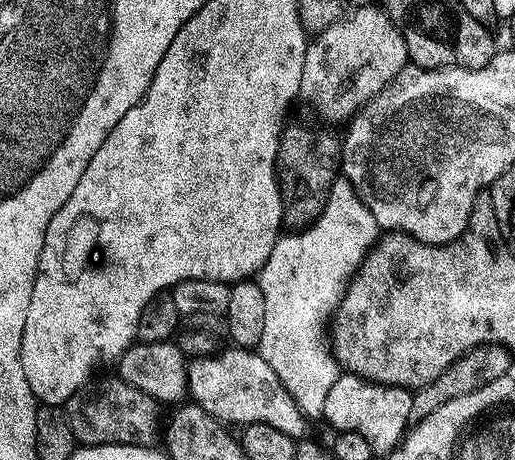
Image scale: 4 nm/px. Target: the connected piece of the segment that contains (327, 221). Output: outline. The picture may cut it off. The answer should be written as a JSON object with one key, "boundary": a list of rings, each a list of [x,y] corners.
{"boundary":[[[344,179],[334,181],[323,204],[325,206],[322,207],[317,222],[310,229],[305,229],[302,233],[286,232],[278,237],[267,263],[259,274],[265,308],[263,335],[259,346],[261,358],[268,363],[271,371],[275,371],[279,383],[283,383],[291,399],[301,408],[302,414],[306,418],[315,419],[321,417],[327,391],[331,391],[335,379],[339,376],[339,366],[327,340],[327,326],[336,314],[337,306],[345,297],[345,289],[350,279],[353,278],[366,253],[379,240],[379,227],[371,211],[367,211],[364,203],[358,199],[349,181]]]}

